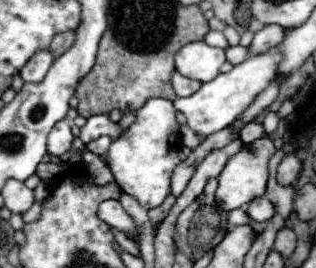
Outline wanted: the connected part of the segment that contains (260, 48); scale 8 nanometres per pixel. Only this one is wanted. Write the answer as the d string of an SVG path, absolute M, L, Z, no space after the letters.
M267 24L265 28L261 28L255 36L253 36L253 42L249 44L249 54L255 56L255 54L263 54L271 48L275 48L281 40L283 40L283 34L287 30L281 28L281 26L275 26L275 24Z

